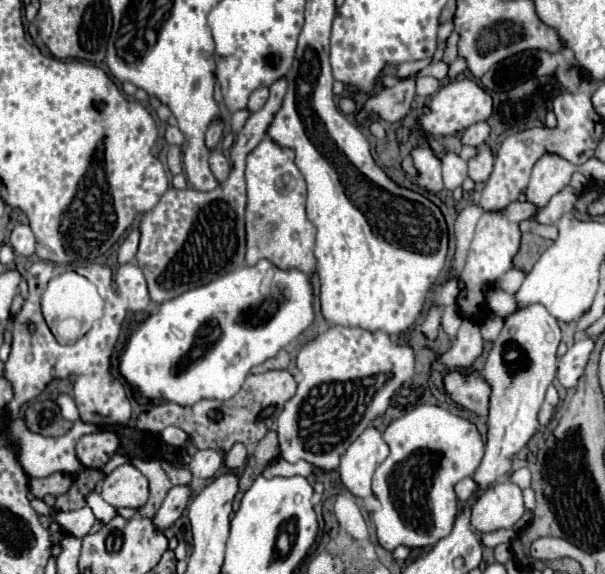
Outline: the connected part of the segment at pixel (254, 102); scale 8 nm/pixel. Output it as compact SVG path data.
M258 88L256 92L252 92L252 96L248 100L248 106L246 106L248 112L258 112L266 100L268 100L268 88Z

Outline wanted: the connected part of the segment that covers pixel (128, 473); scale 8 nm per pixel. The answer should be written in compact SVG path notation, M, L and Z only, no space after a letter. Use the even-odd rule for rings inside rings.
M130 462L102 478L100 496L114 508L140 508L148 500L148 480Z

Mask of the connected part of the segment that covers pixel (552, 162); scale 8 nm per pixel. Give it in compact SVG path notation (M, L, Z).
M546 152L532 168L532 176L530 176L530 184L526 188L526 198L530 202L534 202L536 206L544 206L548 204L548 200L560 192L564 186L568 186L570 176L576 172L578 168L564 160L562 156L550 154Z

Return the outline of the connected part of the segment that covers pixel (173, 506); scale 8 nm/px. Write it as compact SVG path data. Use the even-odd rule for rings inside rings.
M174 486L170 492L168 492L168 496L166 496L166 500L162 502L162 506L160 506L160 510L156 512L156 516L152 518L152 524L156 526L156 530L158 532L164 532L166 528L170 528L178 518L180 518L180 514L184 512L184 508L188 506L188 502L190 502L190 488L188 486Z

